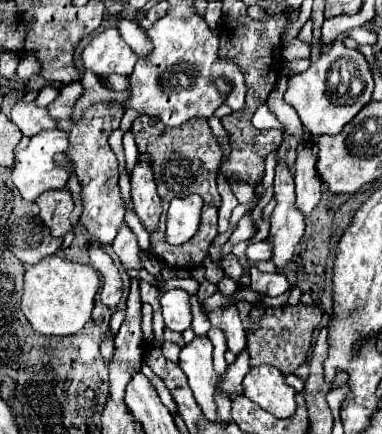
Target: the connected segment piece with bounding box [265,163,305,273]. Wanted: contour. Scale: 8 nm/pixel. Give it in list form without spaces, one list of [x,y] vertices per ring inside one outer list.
[[[283,163],[275,169],[273,191],[275,209],[271,213],[271,229],[265,241],[269,241],[273,247],[271,261],[275,263],[277,273],[283,273],[285,265],[291,261],[295,253],[295,245],[301,241],[305,233],[305,217],[295,209],[293,175]]]

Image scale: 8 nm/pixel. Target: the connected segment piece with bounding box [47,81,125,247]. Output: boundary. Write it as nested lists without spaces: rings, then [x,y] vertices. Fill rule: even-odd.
[[[79,81],[69,83],[59,89],[59,95],[53,103],[47,105],[49,115],[57,123],[57,129],[65,131],[69,135],[69,147],[67,147],[67,157],[73,161],[75,175],[81,185],[81,201],[83,201],[83,213],[81,213],[81,223],[89,231],[89,235],[99,241],[101,245],[111,245],[123,225],[123,201],[119,195],[119,171],[117,171],[117,157],[113,149],[109,147],[107,139],[113,129],[119,127],[119,121],[123,117],[123,111],[117,111],[117,107],[105,107],[103,103],[97,103],[87,109],[81,121],[73,123],[71,121],[71,109],[77,101],[77,97],[83,93],[83,85]]]

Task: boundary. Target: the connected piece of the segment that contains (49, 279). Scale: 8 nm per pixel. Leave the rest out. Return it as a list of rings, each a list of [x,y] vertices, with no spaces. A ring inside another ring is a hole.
[[[51,255],[35,263],[23,277],[21,309],[33,331],[47,337],[67,337],[83,329],[93,313],[93,297],[99,289],[99,275],[85,265]]]

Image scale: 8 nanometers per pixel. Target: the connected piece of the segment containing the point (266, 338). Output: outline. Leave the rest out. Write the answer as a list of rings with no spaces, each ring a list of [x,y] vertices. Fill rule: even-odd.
[[[239,301],[237,303],[241,319],[245,329],[249,331],[257,331],[261,329],[261,337],[249,337],[249,357],[251,357],[251,365],[273,365],[277,367],[283,375],[293,373],[299,365],[303,365],[311,353],[311,341],[313,341],[313,333],[319,329],[321,319],[323,319],[323,311],[317,305],[285,305],[285,307],[269,307],[265,319],[261,319],[261,323],[257,323],[257,327],[249,327],[249,303],[247,301]]]

